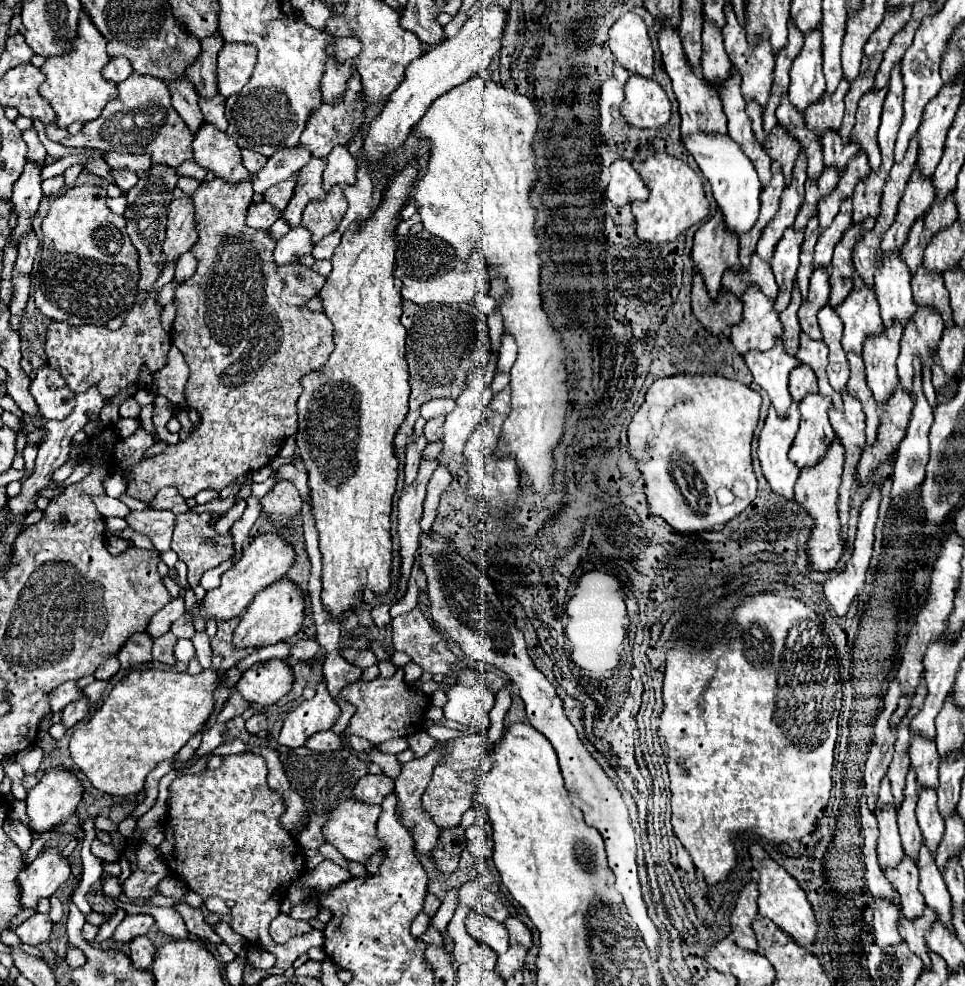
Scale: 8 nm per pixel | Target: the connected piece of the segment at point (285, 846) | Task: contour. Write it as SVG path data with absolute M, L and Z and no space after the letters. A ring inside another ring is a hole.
M247 751L243 755L227 755L215 771L205 769L173 781L165 841L159 851L171 873L181 877L203 901L209 897L235 901L231 907L231 929L249 945L273 953L277 969L291 969L295 959L323 943L323 931L312 929L285 943L275 943L267 931L269 921L281 913L279 907L289 885L305 871L303 849L279 823L285 803L279 793L267 787L267 773L263 757Z

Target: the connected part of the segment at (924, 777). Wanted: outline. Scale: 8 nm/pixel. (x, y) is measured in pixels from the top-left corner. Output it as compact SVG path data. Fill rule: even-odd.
M911 733L909 743L909 757L911 757L911 769L917 775L917 783L923 789L937 789L937 767L939 767L939 755L935 749L935 743L927 743L927 739L919 739L919 735Z

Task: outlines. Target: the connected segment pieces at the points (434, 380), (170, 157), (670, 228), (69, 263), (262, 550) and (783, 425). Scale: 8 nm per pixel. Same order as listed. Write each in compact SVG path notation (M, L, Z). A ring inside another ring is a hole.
M403 301L401 323L407 329L405 359L409 363L409 413L401 425L403 435L411 435L415 421L419 419L419 409L423 403L449 397L457 399L467 387L467 375L483 367L491 355L487 317L467 303L457 305L415 305Z
M131 73L125 81L117 83L117 91L119 95L107 101L103 113L97 119L87 121L78 134L68 136L60 143L73 148L93 147L93 149L101 149L103 153L107 151L131 153L131 155L147 153L151 155L153 165L161 163L167 167L179 167L183 161L193 157L193 151L191 151L193 133L171 107L171 95L163 79ZM147 109L149 113L143 113ZM131 113L135 113L135 119L125 119Z
M655 153L645 159L639 175L651 189L647 201L631 203L635 215L635 233L639 241L655 245L671 243L689 227L701 223L709 215L709 201L705 197L703 183L699 175L685 161L665 153Z
M81 185L81 187L71 187L69 193L63 193L63 195L57 195L51 199L51 207L43 219L43 225L41 225L41 231L43 231L43 245L41 245L41 259L37 263L37 267L33 269L31 273L31 287L33 287L33 297L35 297L35 305L37 309L47 315L49 319L55 319L55 321L67 321L71 325L105 325L107 321L115 319L117 315L121 315L123 311L127 311L135 297L137 297L137 283L139 283L139 253L137 249L133 247L131 239L127 239L127 233L125 233L125 217L123 215L115 215L107 205L105 205L105 199L107 199L107 193L105 189L97 187L97 185Z
M259 535L255 537L245 549L241 559L221 575L221 585L217 589L211 589L205 593L205 597L201 601L195 603L195 607L191 611L187 611L187 619L195 619L195 617L203 617L205 621L215 619L215 621L229 621L237 615L243 613L243 609L253 601L253 597L263 591L265 587L269 587L271 583L275 583L277 579L281 579L289 567L295 561L295 553L291 551L291 547L277 535Z
M797 403L791 405L791 411L789 411L789 417L787 417L787 419L779 419L777 413L773 411L773 407L771 407L771 411L769 411L769 415L767 415L767 421L765 421L765 427L761 429L759 449L757 449L757 457L759 457L759 461L761 461L761 469L763 469L763 475L765 475L767 483L769 483L769 489L771 489L775 495L785 497L785 499L793 499L793 485L795 485L795 481L797 481L797 477L799 477L799 469L797 469L795 465L791 465L789 459L787 459L787 451L789 451L789 447L791 447L791 443L793 443L793 439L795 439L795 435L797 435L797 429L799 429L799 409L797 409L797 407L799 407Z

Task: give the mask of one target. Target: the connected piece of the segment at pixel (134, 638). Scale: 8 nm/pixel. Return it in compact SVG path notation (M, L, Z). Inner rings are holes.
M135 633L135 635L131 635L121 645L121 649L117 653L117 659L119 659L121 667L129 669L129 667L135 667L139 663L151 661L151 645L153 645L153 639L147 633Z

